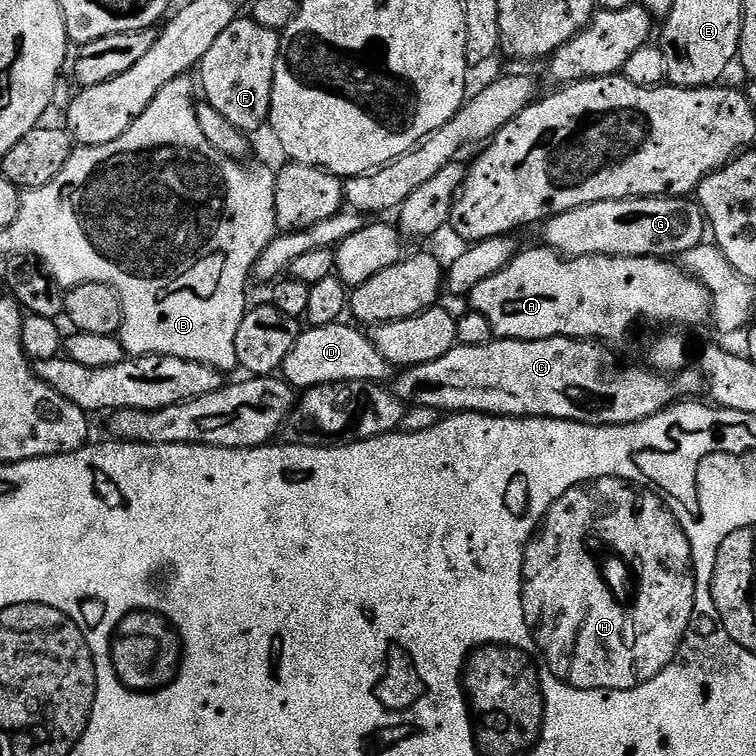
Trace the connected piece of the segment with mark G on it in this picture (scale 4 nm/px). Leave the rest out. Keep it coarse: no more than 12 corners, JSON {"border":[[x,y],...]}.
{"border":[[594,202],[543,221],[565,258],[679,258],[706,236],[699,203]]}

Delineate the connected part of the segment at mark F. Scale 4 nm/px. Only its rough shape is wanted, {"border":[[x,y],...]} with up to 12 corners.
{"border":[[230,22],[200,60],[203,99],[239,132],[268,124],[280,37]]}

